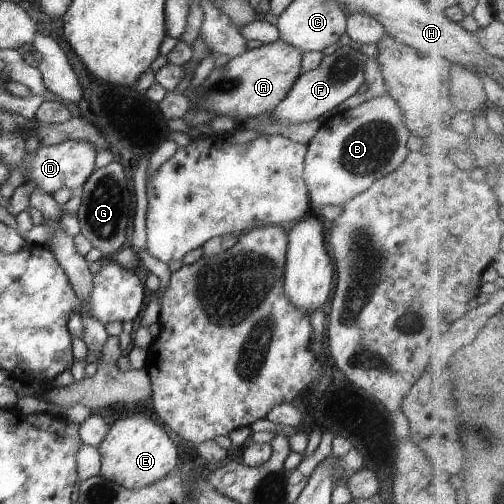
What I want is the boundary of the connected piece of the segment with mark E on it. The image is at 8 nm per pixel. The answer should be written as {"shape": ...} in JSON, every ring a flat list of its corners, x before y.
{"shape":[[140,411,113,422,96,447,100,457,100,476,125,489,135,489,155,483,179,466,177,448,161,427]]}

